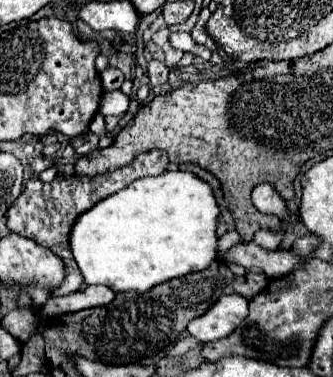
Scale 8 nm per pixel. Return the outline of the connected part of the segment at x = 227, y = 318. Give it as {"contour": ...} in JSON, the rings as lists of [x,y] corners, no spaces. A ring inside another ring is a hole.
{"contour":[[[223,295],[223,299],[219,299],[211,311],[207,311],[207,315],[193,319],[187,331],[203,343],[219,341],[231,335],[247,317],[247,305],[249,301],[241,295]]]}

